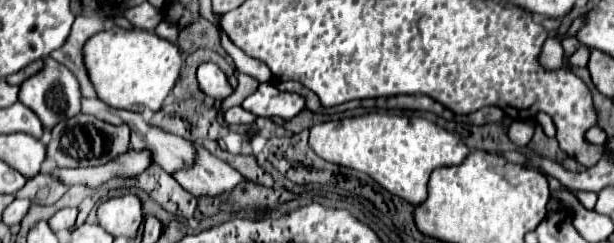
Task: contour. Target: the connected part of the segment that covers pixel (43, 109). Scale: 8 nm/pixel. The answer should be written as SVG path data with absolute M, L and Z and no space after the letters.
M45 58L45 68L39 74L25 80L19 90L19 102L31 108L45 128L55 128L61 120L69 120L81 114L81 98L83 96L73 72L69 72L69 68L55 62L53 58Z

